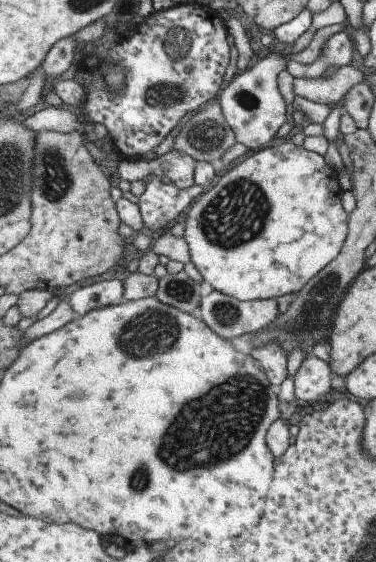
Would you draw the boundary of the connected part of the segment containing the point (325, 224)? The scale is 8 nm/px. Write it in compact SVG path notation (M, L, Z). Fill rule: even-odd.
M280 143L268 149L258 151L256 155L244 159L240 165L236 165L234 169L230 169L208 193L204 193L204 197L200 197L200 201L196 201L196 205L190 209L186 223L184 223L184 237L190 243L190 251L192 251L192 263L196 265L196 269L200 271L202 279L206 283L212 285L214 291L226 293L230 297L236 297L240 301L268 301L274 297L282 297L288 293L298 293L320 269L324 269L342 249L344 237L346 235L346 213L340 205L338 199L338 181L336 181L336 173L324 163L322 155L318 153L310 153L304 147L296 147L294 143Z

